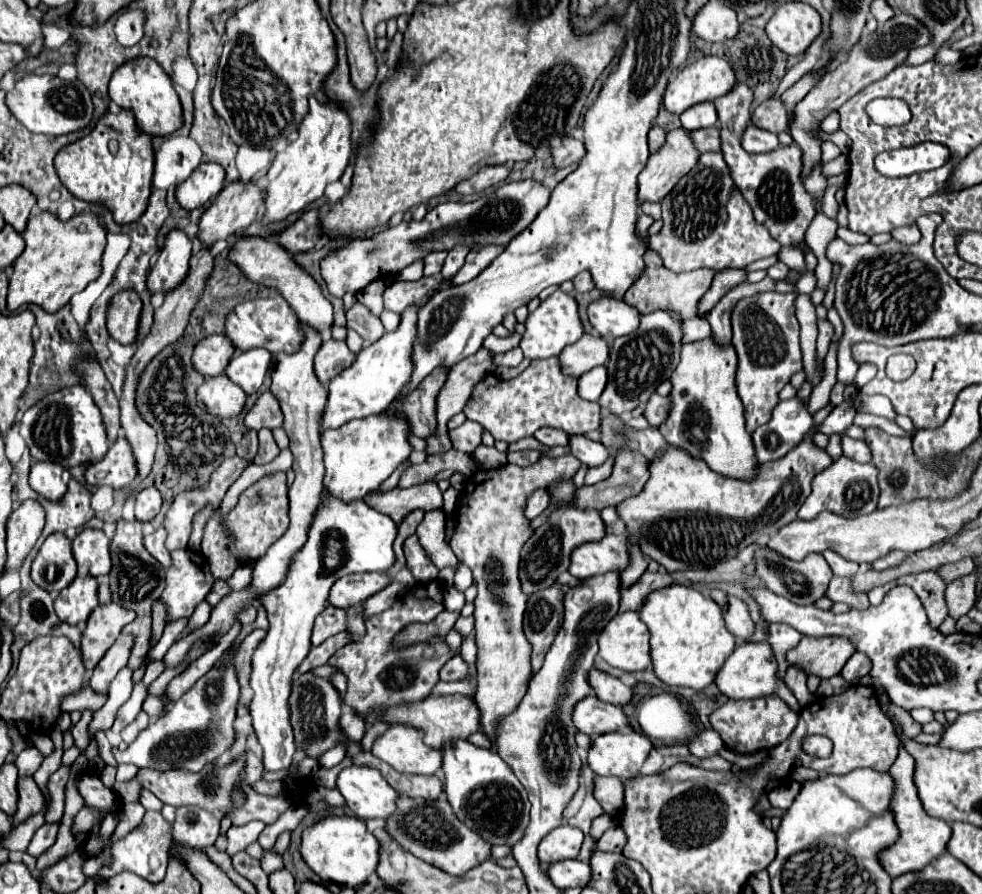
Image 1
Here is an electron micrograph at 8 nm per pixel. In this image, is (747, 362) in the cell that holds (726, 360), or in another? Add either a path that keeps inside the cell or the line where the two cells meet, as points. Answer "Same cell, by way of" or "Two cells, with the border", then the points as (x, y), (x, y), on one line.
Two cells, with the border (732, 344), (738, 358), (736, 387), (743, 403), (745, 428), (751, 434)

